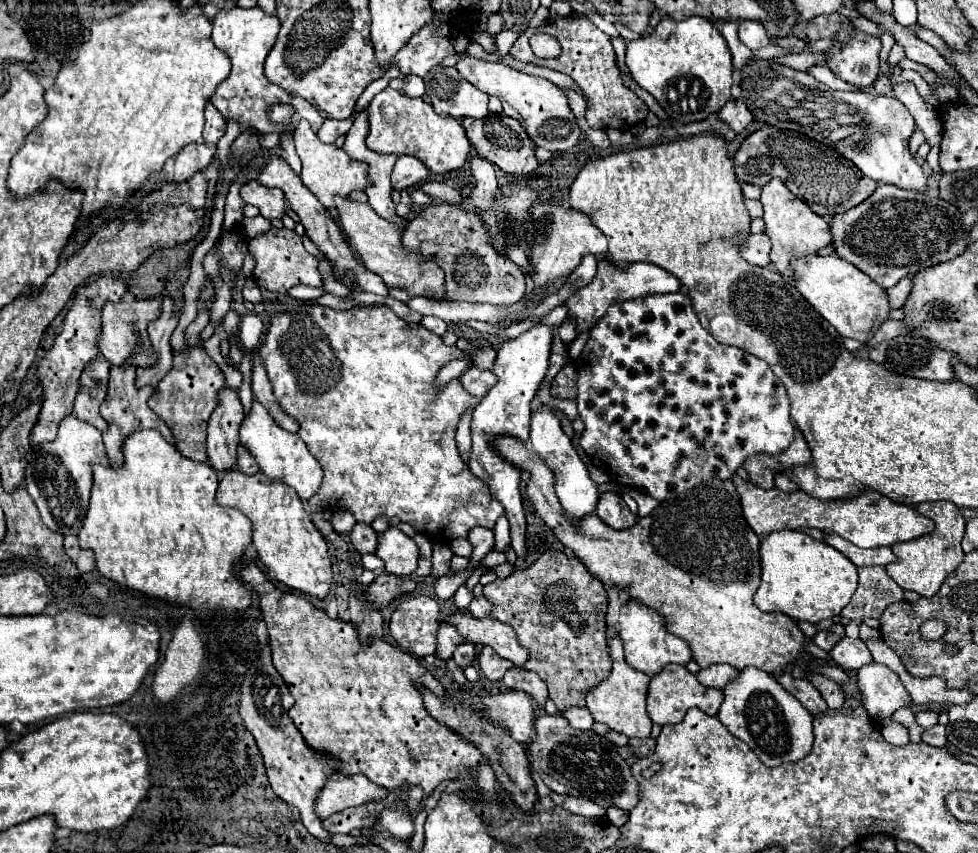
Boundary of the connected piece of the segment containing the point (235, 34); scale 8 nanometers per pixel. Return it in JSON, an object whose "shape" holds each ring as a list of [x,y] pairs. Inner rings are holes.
{"shape":[[[239,5],[223,7],[215,19],[213,19],[213,43],[219,45],[219,49],[223,49],[229,57],[231,57],[231,75],[217,87],[217,91],[211,97],[211,103],[221,111],[221,115],[225,115],[227,119],[235,119],[239,121],[241,127],[251,127],[259,133],[279,133],[279,125],[273,125],[267,119],[267,107],[275,101],[283,101],[283,103],[291,103],[295,107],[295,115],[293,115],[293,125],[297,125],[299,119],[307,119],[311,123],[313,131],[319,131],[319,127],[323,125],[323,117],[321,113],[307,103],[305,99],[297,97],[297,95],[287,95],[283,93],[277,85],[269,83],[263,75],[263,63],[267,53],[271,51],[275,39],[279,33],[279,17],[267,15],[261,7],[251,7],[251,9],[243,9]]]}

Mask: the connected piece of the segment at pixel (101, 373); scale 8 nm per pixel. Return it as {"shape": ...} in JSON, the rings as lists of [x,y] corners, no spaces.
{"shape":[[[105,359],[91,361],[79,379],[79,391],[73,403],[73,415],[81,421],[95,425],[97,429],[107,429],[105,419],[99,415],[99,407],[107,395],[111,363]]]}

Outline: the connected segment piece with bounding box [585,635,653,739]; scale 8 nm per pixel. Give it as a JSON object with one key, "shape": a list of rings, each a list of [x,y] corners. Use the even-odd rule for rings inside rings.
{"shape":[[[613,635],[613,637],[607,641],[607,649],[609,649],[609,659],[611,659],[613,667],[611,667],[609,675],[585,695],[587,709],[591,711],[591,715],[595,717],[595,721],[609,725],[613,731],[625,733],[627,737],[645,739],[645,737],[649,737],[651,725],[653,725],[653,723],[651,723],[651,717],[647,715],[647,709],[645,709],[649,675],[645,675],[645,673],[641,673],[641,671],[635,671],[633,667],[629,667],[629,665],[625,663],[623,645],[621,645],[621,637],[619,637],[619,635]]]}

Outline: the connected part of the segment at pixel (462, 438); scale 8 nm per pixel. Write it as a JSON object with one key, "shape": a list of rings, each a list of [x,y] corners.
{"shape":[[[467,409],[457,425],[457,449],[465,463],[469,463],[469,455],[471,455],[471,417],[473,411]]]}

